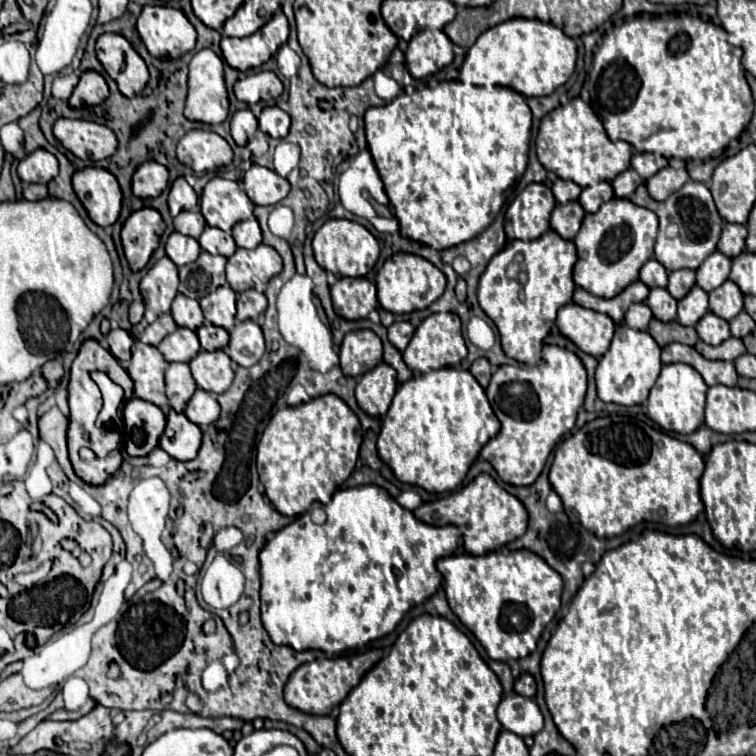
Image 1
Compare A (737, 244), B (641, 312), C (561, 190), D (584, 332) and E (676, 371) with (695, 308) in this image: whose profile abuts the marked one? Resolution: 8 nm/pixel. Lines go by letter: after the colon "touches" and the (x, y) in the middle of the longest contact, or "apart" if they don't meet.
A: apart
B: apart
C: apart
D: apart
E: apart

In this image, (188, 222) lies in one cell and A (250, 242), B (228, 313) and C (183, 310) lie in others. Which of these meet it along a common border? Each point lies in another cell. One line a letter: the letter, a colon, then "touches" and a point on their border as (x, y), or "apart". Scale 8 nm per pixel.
A: apart
B: apart
C: apart

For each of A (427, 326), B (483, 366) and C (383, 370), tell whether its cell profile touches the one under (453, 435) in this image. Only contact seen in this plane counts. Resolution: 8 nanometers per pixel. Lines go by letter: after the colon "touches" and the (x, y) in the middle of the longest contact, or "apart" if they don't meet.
A: touches (436, 369)
B: touches (476, 379)
C: touches (390, 403)

